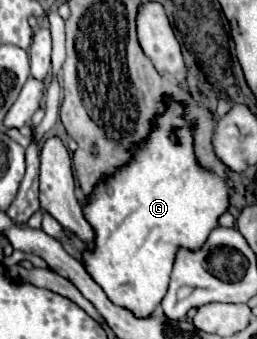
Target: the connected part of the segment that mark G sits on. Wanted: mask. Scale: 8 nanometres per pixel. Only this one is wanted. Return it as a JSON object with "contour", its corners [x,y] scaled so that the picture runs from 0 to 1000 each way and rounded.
{"contour":[[[638,289],[638,336],[607,336],[607,372],[591,395],[506,442],[506,472],[451,496],[436,519],[389,519],[342,596],[319,608],[327,643],[366,678],[366,732],[319,732],[319,785],[350,820],[412,861],[436,897],[506,914],[529,938],[576,938],[623,903],[654,832],[685,743],[700,726],[724,737],[778,737],[809,690],[848,667],[848,643],[887,619],[895,549],[872,519],[786,496],[755,454],[755,366],[716,354],[724,301]]]}

